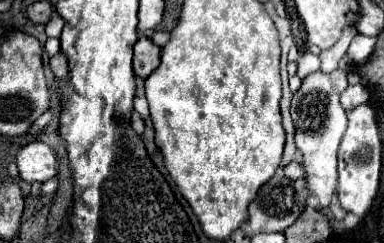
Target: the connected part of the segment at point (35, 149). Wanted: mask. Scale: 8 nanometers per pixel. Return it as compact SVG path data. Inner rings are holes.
M32 140L16 154L16 164L20 168L20 178L24 182L46 182L58 172L58 158L50 144L42 140Z

